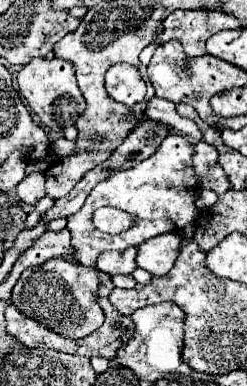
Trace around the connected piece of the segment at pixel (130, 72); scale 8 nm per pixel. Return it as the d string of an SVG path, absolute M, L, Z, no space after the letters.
M127 63L113 65L107 71L105 87L115 101L127 107L133 107L135 103L141 103L145 99L145 81L141 79L137 67Z

